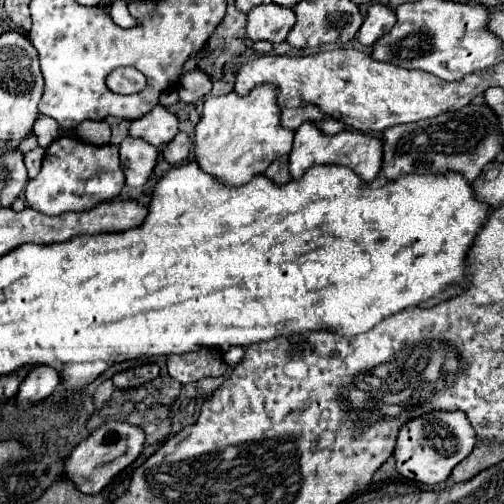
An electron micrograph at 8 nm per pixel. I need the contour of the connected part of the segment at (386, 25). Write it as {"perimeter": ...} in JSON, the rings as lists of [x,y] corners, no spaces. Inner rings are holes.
{"perimeter":[[[374,4],[374,6],[370,6],[368,16],[358,32],[358,42],[364,46],[372,46],[384,34],[388,34],[388,30],[392,30],[394,24],[396,24],[394,10],[390,10],[384,4]]]}

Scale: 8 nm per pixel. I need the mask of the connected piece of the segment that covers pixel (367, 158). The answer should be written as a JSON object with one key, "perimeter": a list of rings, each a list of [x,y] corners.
{"perimeter":[[[304,122],[294,136],[294,146],[290,152],[290,174],[300,178],[314,164],[342,164],[352,168],[364,182],[372,182],[382,170],[382,140],[370,134],[360,134],[354,130],[338,132],[334,136],[324,134],[316,122]]]}

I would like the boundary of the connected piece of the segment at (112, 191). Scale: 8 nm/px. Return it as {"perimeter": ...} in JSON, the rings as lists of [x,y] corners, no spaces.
{"perimeter":[[[62,136],[48,146],[42,170],[36,178],[28,182],[24,196],[30,208],[48,216],[56,216],[70,210],[86,210],[100,202],[112,200],[120,194],[124,184],[126,174],[120,166],[118,146],[96,146],[76,136]]]}

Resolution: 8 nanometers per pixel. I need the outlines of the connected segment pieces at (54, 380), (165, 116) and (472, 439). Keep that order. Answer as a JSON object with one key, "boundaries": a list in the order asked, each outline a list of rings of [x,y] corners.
{"boundaries":[[[[52,366],[32,368],[30,374],[24,378],[18,390],[18,400],[24,402],[38,402],[48,398],[60,386],[60,374]]],[[[156,104],[148,114],[132,122],[128,134],[144,138],[152,146],[164,148],[178,134],[178,128],[180,128],[180,118],[170,110],[166,110],[162,104]]],[[[462,410],[428,412],[420,418],[408,420],[400,428],[394,448],[396,470],[408,480],[418,480],[422,484],[440,484],[450,476],[452,468],[472,452],[476,442],[478,440],[474,428],[470,426],[468,416]]]]}

